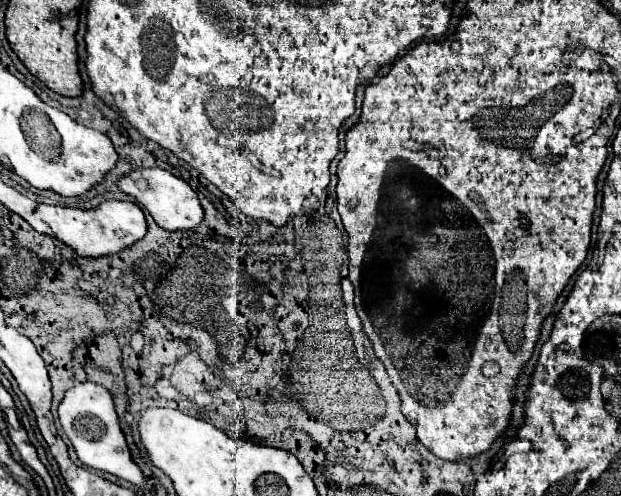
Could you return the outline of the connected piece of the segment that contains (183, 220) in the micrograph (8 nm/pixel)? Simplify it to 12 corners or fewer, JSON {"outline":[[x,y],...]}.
{"outline":[[163,169],[131,171],[117,185],[165,231],[203,221],[195,191]]}

